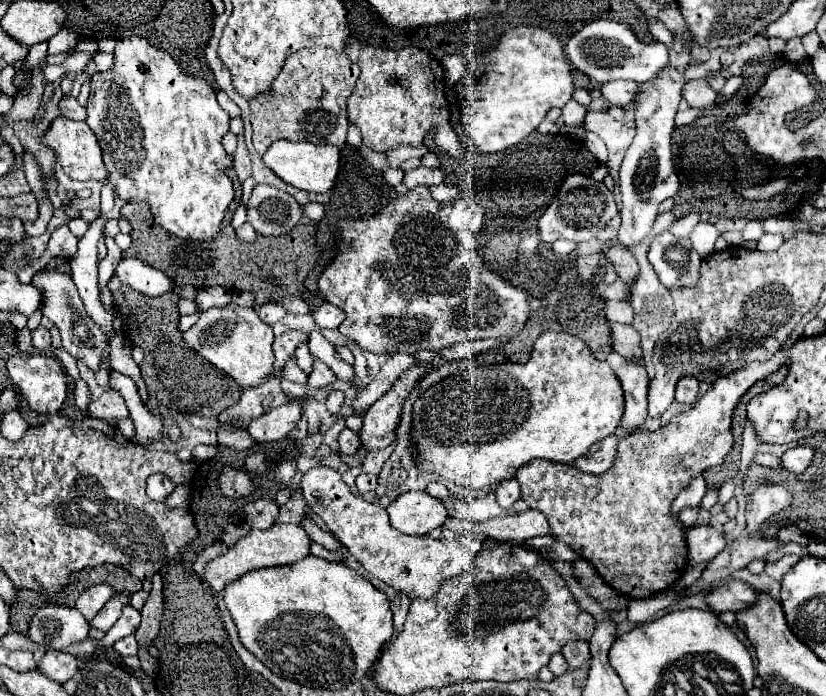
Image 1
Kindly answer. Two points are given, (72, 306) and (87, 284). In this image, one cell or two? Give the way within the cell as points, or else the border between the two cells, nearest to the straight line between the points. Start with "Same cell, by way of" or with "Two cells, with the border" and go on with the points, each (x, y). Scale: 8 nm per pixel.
Two cells, with the border (71, 274), (74, 284), (78, 287), (78, 292), (86, 312), (106, 335), (107, 352)

